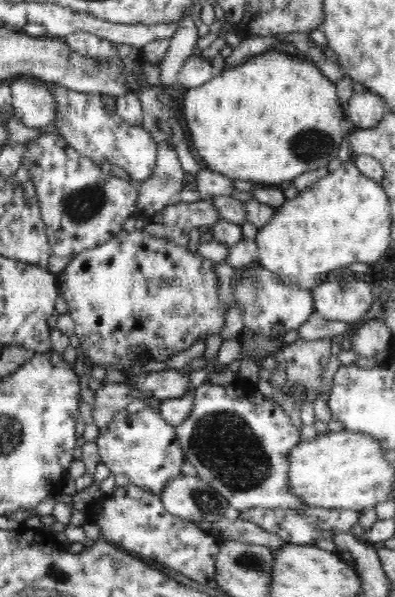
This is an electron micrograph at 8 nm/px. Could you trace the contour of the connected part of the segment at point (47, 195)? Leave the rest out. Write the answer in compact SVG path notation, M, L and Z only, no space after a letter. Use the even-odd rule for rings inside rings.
M43 133L26 142L22 154L22 164L29 165L29 178L36 189L40 215L50 244L51 260L48 271L57 276L77 254L95 248L115 238L122 231L127 218L133 216L136 209L138 182L125 181L113 176L90 158L79 154L63 138L54 133Z

